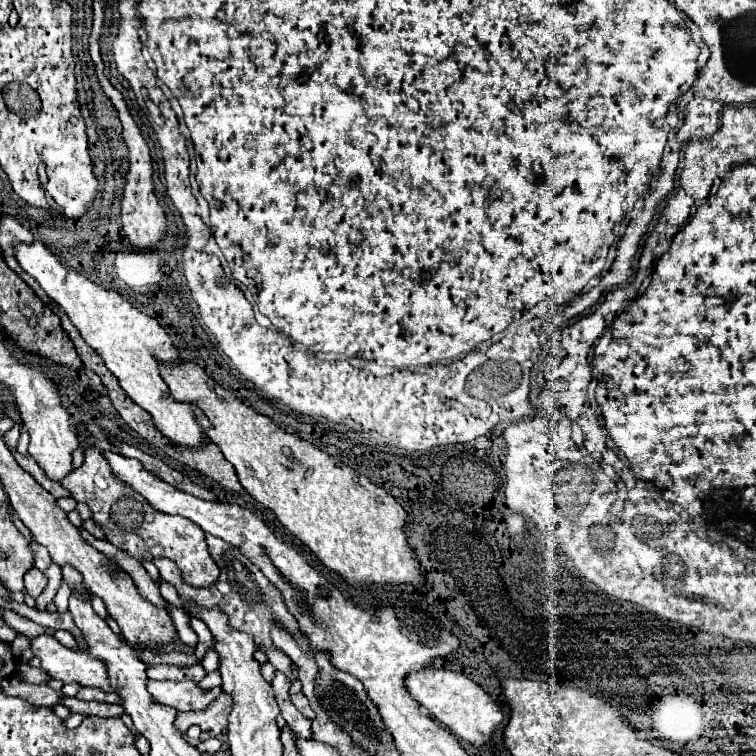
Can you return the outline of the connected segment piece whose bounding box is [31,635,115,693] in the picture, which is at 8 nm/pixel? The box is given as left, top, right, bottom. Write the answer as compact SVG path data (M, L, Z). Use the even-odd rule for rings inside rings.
M41 635L31 639L31 649L35 657L41 659L41 667L63 683L77 683L81 687L95 687L105 693L113 693L115 689L107 677L107 663L91 657L85 651L75 651L61 645L51 635Z

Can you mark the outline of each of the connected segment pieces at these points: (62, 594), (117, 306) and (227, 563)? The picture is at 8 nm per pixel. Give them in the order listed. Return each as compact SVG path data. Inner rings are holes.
M63 579L63 581L61 581L61 587L59 587L57 595L55 595L55 605L57 605L57 611L59 611L59 613L65 613L65 611L67 611L67 599L69 599L69 595L71 595L71 587L69 587L67 581Z
M13 241L15 259L29 273L41 289L69 315L73 325L79 329L81 337L87 345L91 345L101 359L105 361L107 369L119 379L125 393L147 413L151 413L155 427L169 437L173 443L183 447L201 447L209 439L205 437L205 429L209 427L207 417L189 403L179 403L167 395L169 387L159 375L159 363L155 357L167 363L175 363L179 359L177 349L173 347L165 329L149 315L137 311L127 299L123 299L117 291L107 291L101 285L93 283L81 273L65 267L55 255L51 255L41 241L21 243Z
M205 535L207 537L207 545L209 545L209 551L211 551L211 557L213 561L217 563L217 567L221 569L221 575L217 579L217 583L213 583L211 587L207 589L197 589L197 587L191 587L189 583L186 583L181 576L179 567L177 567L174 561L171 559L153 559L153 563L161 577L165 581L169 581L177 593L181 597L187 597L189 601L195 601L195 605L201 605L201 607L219 607L223 609L227 615L229 615L229 623L231 627L235 627L237 631L245 631L245 633L251 633L255 637L255 643L257 647L273 647L271 643L271 635L269 635L269 629L271 629L271 623L275 623L275 617L279 619L279 623L283 623L289 631L293 631L295 639L299 641L299 645L303 645L305 651L309 651L307 647L307 639L303 639L303 635L299 633L299 627L297 627L297 621L295 617L287 611L285 603L283 603L283 597L281 593L275 589L275 585L261 573L259 567L255 567L247 557L241 555L239 549L231 547L231 543L215 537L215 535Z

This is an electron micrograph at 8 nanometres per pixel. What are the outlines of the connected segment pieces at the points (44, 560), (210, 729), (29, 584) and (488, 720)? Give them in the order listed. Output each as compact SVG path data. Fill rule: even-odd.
M33 543L33 551L35 551L35 565L39 569L45 569L45 567L51 565L51 557L49 557L49 553L47 553L45 547L39 547L37 543Z
M221 693L207 709L203 711L189 711L189 713L179 713L177 719L177 727L187 733L187 729L191 725L201 727L201 737L199 741L217 737L225 727L227 727L227 717L231 713L233 707L233 699L227 693ZM195 715L195 717L193 717Z
M37 567L27 571L27 575L25 575L25 589L29 591L31 597L37 597L45 587L47 587L47 577L45 577L43 571L39 571Z
M427 667L419 673L413 673L405 679L409 693L413 699L417 699L423 707L431 711L431 715L443 723L453 735L459 739L471 743L473 747L483 747L491 741L495 729L503 721L503 713L497 707L497 703L471 679L467 679L461 673L449 671L449 669L433 669Z

